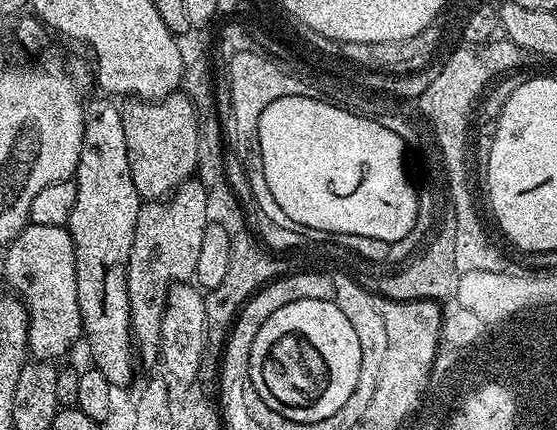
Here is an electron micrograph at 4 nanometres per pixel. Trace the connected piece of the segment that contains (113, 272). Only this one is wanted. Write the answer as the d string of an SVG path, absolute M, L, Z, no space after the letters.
M105 98L102 99L98 99L94 104L89 104L86 107L86 132L76 172L78 188L76 189L76 201L72 205L68 230L76 253L76 285L78 286L84 343L86 339L87 345L90 346L90 355L94 358L93 366L107 378L111 387L119 389L134 375L136 343L132 338L130 326L126 262L132 253L140 196L130 176L121 110L117 106L114 108L112 104L105 103L105 101L110 102Z

